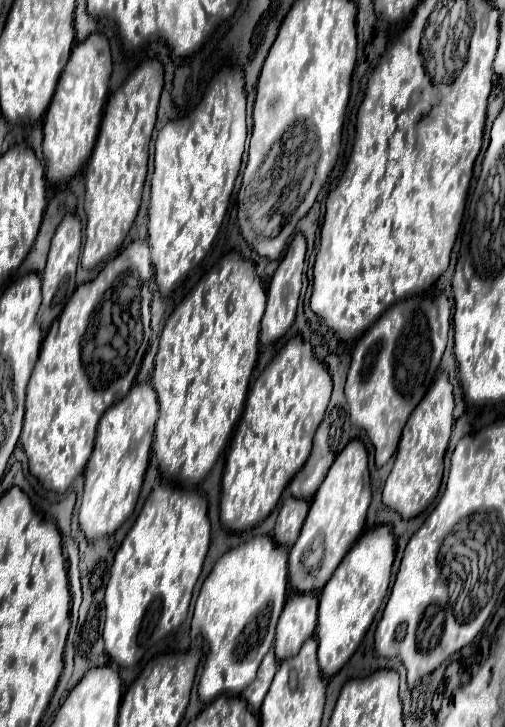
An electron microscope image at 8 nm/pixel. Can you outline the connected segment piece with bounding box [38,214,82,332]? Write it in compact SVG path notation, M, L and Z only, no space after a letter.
M66 214L54 232L50 254L48 254L48 264L42 274L42 306L40 306L38 320L42 322L44 332L48 324L54 320L54 316L50 316L52 300L54 300L54 294L62 278L76 272L78 258L80 258L80 246L82 246L80 220L74 214Z

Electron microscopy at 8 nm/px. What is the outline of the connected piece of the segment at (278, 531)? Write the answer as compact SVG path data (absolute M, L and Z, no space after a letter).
M286 498L282 508L280 508L280 514L278 514L278 520L276 520L276 528L274 528L274 540L282 546L294 546L294 542L298 540L298 534L300 534L300 528L306 520L306 514L308 514L308 502L306 500L300 500L300 498Z

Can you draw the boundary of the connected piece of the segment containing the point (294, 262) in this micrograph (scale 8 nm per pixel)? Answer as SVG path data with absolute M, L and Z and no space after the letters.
M300 232L294 234L278 270L272 276L272 282L268 286L268 304L266 304L266 312L262 318L262 328L260 328L260 342L262 344L270 344L276 342L280 336L284 336L284 332L292 326L294 316L296 316L296 306L298 306L298 298L300 298L300 288L302 288L302 268L304 268L304 256L306 256L306 240Z

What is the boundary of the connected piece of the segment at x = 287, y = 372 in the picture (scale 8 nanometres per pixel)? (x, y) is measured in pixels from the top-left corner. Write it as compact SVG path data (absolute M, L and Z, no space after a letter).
M302 338L288 340L250 388L242 420L230 442L220 496L220 520L226 528L252 528L274 510L286 484L310 454L312 436L322 422L330 394L330 374L314 356L312 344Z

